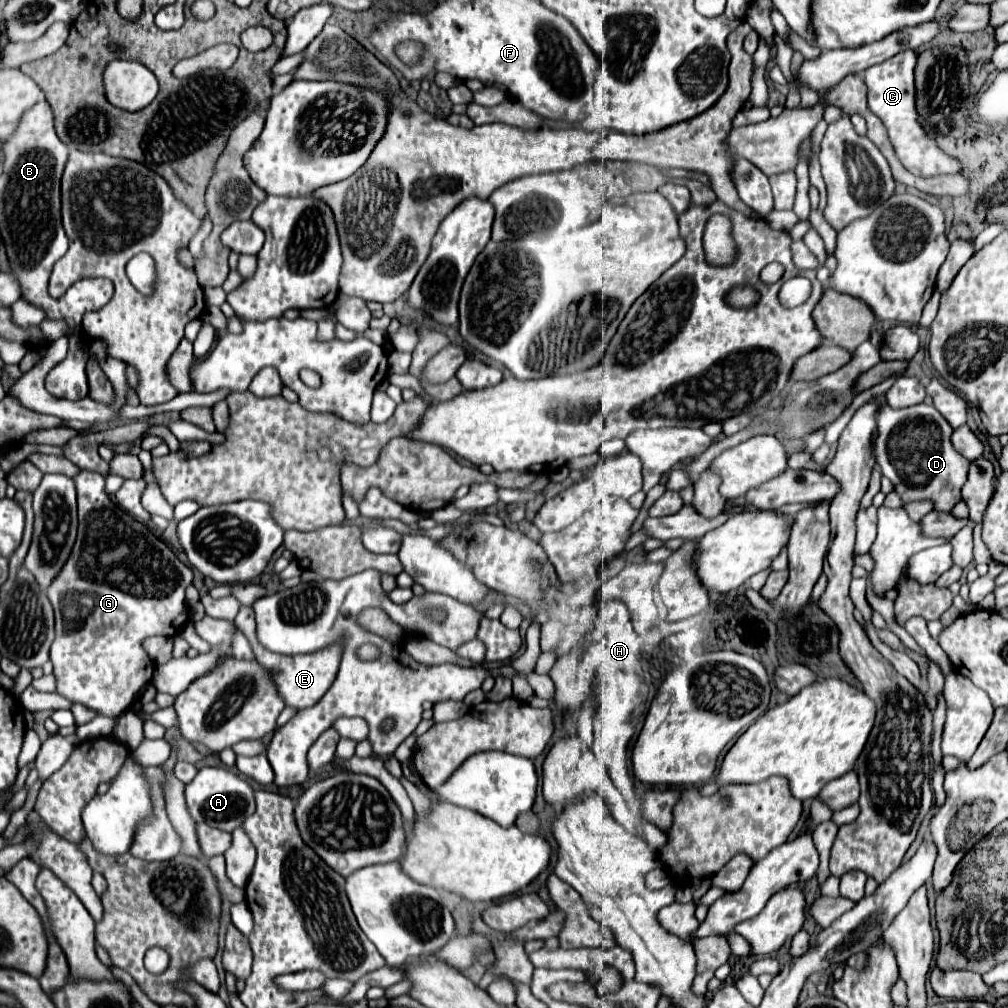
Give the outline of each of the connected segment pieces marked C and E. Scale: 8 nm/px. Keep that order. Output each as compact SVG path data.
M904 50L896 56L884 60L882 64L870 66L864 70L864 80L868 84L868 106L870 110L884 122L888 128L890 142L902 160L902 164L916 176L938 176L938 174L958 174L960 162L948 154L944 154L932 138L922 130L918 122L918 114L914 108L914 66L916 66L916 50Z
M248 640L252 646L252 652L256 656L256 660L260 664L264 664L276 680L278 692L282 694L282 698L286 700L286 706L294 706L298 710L302 708L310 708L314 706L322 694L332 686L336 674L338 674L338 666L340 666L340 658L342 658L342 650L344 650L344 640L338 640L334 644L330 644L324 650L312 652L312 654L298 654L298 656L282 656L282 654L272 654L270 650L266 650L264 646L260 648L258 640Z

